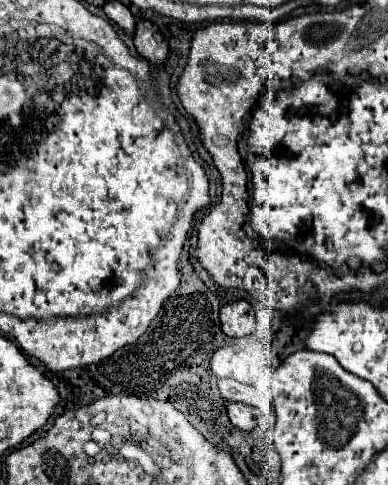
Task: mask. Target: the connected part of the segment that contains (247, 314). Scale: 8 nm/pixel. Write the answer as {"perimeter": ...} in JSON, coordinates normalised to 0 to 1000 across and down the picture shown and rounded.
{"perimeter":[[[595,621],[570,633],[570,678],[590,695],[626,695],[657,682],[652,633],[631,621]]]}

